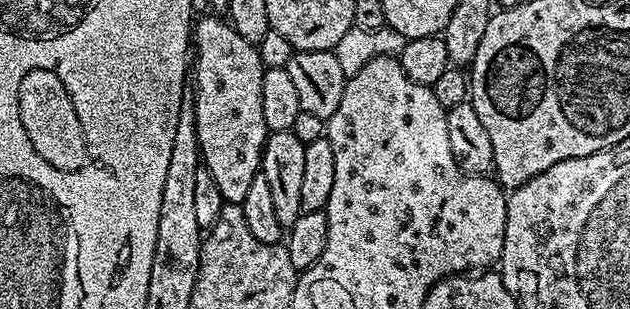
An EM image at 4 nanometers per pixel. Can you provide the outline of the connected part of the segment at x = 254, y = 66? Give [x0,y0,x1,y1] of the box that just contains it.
[194,16,270,204]

